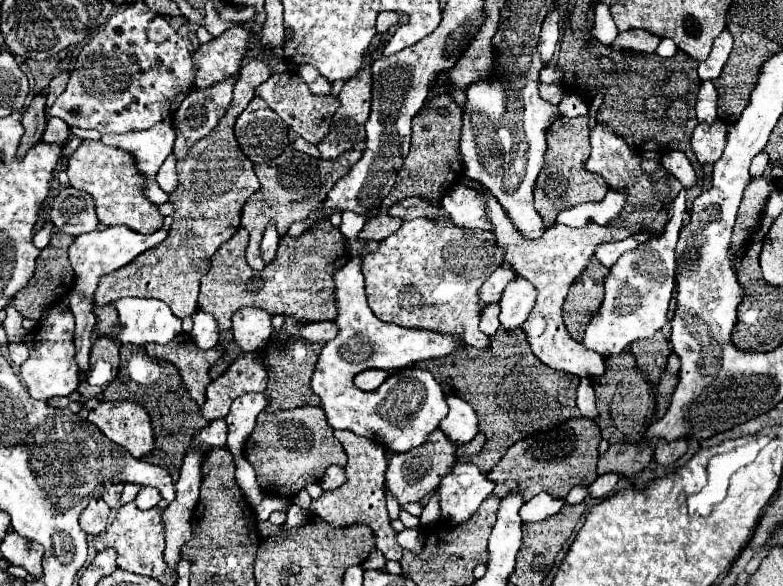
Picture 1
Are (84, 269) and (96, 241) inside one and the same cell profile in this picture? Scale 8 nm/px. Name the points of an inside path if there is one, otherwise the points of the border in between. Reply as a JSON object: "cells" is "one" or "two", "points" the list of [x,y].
{"cells":"one","points":[[91,255]]}

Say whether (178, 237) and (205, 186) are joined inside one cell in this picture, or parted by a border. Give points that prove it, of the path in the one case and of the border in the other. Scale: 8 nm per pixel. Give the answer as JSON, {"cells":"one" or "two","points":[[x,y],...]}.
{"cells":"one","points":[[178,222],[186,202]]}

